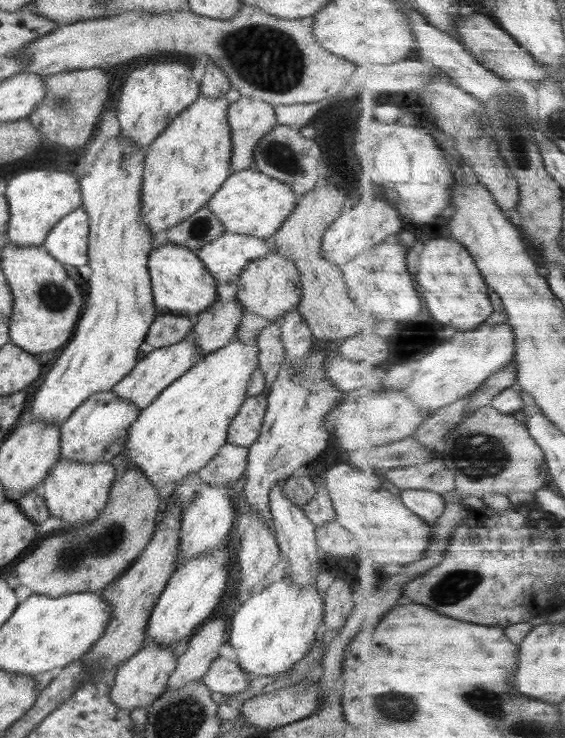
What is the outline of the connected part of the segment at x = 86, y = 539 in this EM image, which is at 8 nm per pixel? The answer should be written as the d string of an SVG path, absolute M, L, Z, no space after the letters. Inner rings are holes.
M127 464L120 480L112 483L104 510L90 522L80 522L79 526L64 530L63 534L44 538L16 565L17 583L32 590L32 595L48 597L101 592L150 542L164 496L165 493L154 488L139 468Z

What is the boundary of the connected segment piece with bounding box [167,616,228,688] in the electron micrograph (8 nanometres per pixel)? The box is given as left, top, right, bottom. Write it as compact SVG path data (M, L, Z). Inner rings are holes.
M214 616L202 624L202 627L190 636L188 648L177 660L177 666L168 679L169 688L182 688L193 680L201 680L208 672L224 644L226 620Z

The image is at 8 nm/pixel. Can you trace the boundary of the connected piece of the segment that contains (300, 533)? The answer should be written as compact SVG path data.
M291 478L279 480L270 491L269 505L271 512L271 526L275 531L276 542L279 552L284 555L288 562L285 573L296 585L310 585L310 582L319 582L320 564L322 553L320 552L315 537L316 527L308 520L301 506L294 504L288 497L284 496L283 486Z

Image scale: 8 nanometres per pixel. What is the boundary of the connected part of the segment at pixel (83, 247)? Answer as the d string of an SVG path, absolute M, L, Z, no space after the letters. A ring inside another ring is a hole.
M82 206L69 212L44 239L43 247L58 262L79 267L88 264L89 216Z

